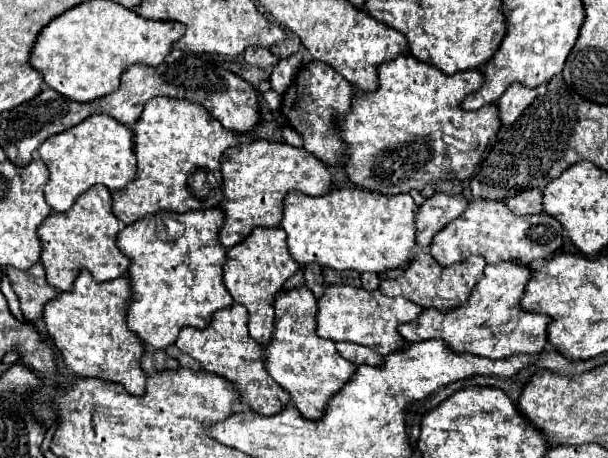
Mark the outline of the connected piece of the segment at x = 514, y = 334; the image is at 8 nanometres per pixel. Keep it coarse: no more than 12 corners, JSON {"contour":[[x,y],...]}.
{"contour":[[488,264],[450,312],[398,332],[492,360],[540,354],[548,316],[520,308],[532,268]]}

